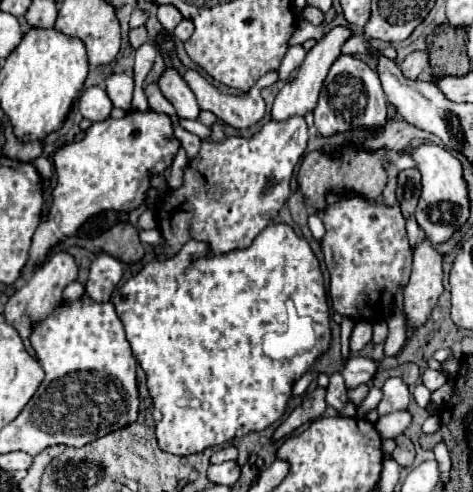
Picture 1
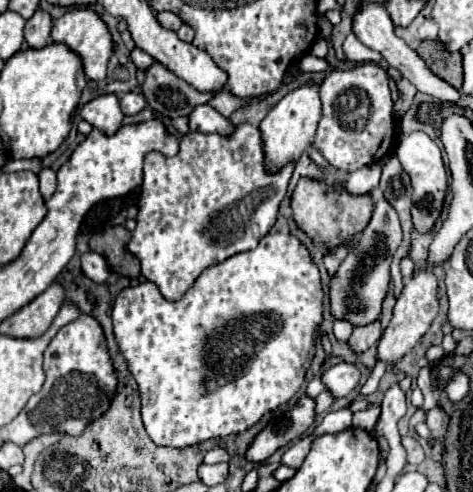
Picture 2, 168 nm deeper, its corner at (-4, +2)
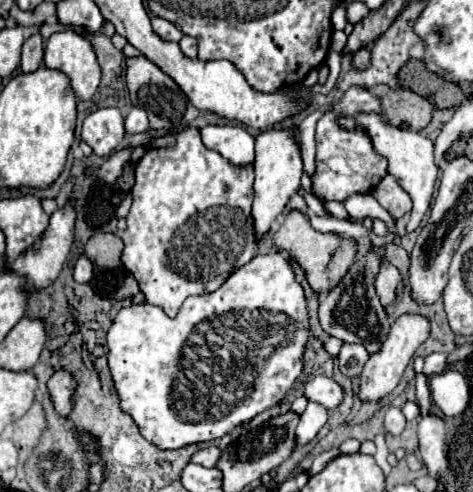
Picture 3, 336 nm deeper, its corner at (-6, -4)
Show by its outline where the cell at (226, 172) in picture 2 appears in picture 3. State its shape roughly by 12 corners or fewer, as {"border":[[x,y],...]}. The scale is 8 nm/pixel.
{"border":[[199,128],[135,166],[123,266],[175,318],[255,254],[253,168]]}

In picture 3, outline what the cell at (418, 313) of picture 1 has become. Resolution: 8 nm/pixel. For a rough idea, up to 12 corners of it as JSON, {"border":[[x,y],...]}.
{"border":[[405,314],[359,376],[359,400],[391,394],[429,338],[429,320]]}

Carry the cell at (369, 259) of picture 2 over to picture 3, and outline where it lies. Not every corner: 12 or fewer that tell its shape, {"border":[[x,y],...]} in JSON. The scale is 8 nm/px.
{"border":[[383,250],[357,258],[321,300],[319,324],[377,354],[389,318],[375,294]]}

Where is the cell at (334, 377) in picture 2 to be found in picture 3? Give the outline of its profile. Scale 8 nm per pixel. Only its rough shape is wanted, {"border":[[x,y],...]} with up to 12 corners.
{"border":[[311,376],[303,396],[309,402],[335,408],[343,390],[333,378]]}

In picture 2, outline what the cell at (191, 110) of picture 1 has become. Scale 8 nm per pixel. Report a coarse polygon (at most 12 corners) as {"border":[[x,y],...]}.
{"border":[[209,104],[191,110],[193,132],[231,134],[233,124]]}

